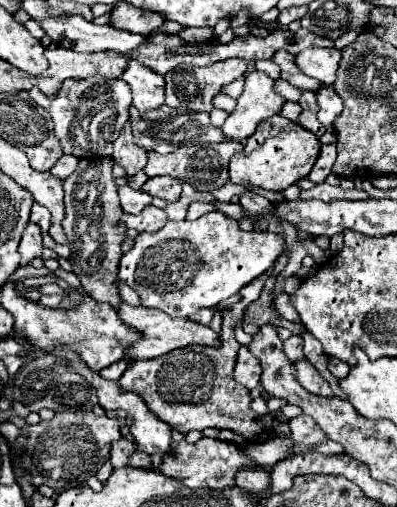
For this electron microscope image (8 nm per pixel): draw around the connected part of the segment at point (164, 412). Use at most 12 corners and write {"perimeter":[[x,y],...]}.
{"perimeter":[[271,270],[223,314],[221,348],[135,360],[119,378],[171,428],[267,442],[233,380],[233,328]]}

